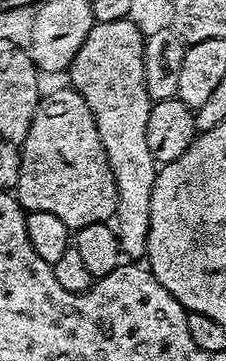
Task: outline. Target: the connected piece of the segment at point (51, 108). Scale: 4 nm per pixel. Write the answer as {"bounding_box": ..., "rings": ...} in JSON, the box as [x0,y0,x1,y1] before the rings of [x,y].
{"bounding_box":[16,85,118,229],"rings":[[[63,85],[59,91],[50,91],[47,95],[45,92],[39,98],[28,137],[20,144],[20,150],[22,160],[16,198],[27,212],[53,213],[71,229],[105,223],[108,217],[113,216],[118,197],[114,174],[104,153],[104,145],[100,143],[100,133],[96,129],[92,109],[88,109],[88,101],[84,101],[84,97],[80,97],[80,93],[73,87]]]}

